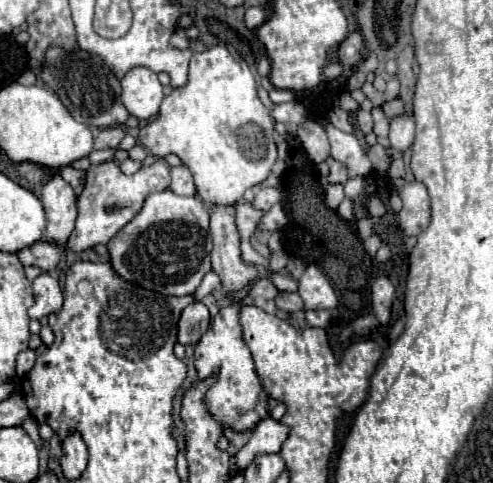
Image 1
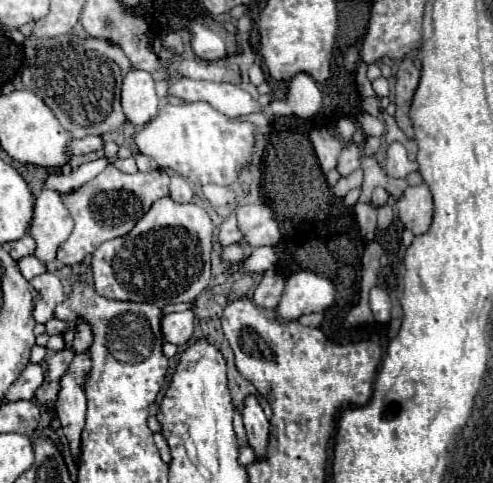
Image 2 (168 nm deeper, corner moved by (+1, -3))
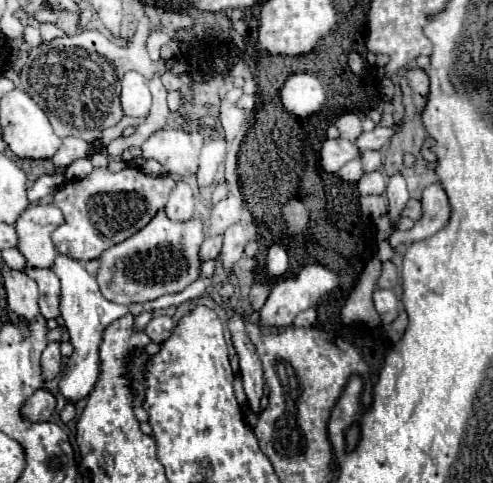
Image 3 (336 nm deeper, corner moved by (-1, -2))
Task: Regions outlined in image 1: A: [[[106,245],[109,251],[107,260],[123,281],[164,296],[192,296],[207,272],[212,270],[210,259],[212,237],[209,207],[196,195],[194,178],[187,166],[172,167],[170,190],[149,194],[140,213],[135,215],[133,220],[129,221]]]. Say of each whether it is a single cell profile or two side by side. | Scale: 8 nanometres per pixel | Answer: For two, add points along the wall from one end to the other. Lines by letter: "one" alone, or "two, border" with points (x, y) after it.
A: two, border (169, 190), (176, 194), (195, 195)

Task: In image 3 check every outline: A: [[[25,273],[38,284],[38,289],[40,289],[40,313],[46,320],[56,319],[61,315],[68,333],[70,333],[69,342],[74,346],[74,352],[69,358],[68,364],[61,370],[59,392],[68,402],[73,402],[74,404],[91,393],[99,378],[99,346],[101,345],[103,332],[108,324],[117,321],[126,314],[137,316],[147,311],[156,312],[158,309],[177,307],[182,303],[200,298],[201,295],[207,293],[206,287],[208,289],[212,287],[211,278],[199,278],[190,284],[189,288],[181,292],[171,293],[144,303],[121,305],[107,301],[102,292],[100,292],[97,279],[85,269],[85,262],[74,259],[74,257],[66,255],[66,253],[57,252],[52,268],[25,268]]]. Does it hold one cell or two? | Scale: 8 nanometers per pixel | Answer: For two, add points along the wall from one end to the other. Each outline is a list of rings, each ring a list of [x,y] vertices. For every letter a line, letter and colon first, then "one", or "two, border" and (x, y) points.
A: two, border (51, 268), (60, 283), (58, 303), (61, 314)

